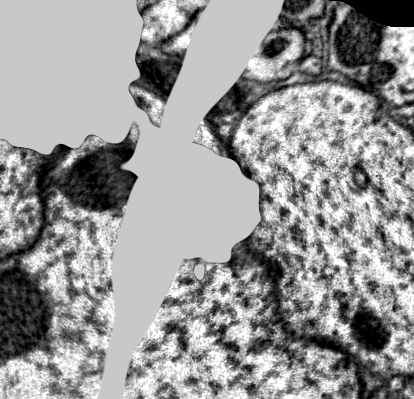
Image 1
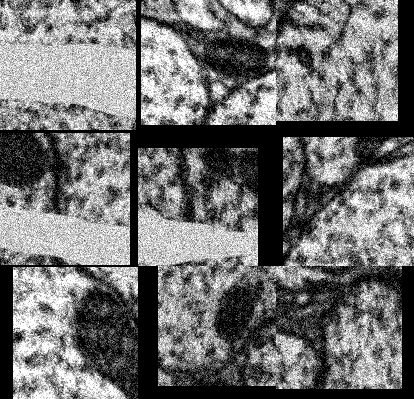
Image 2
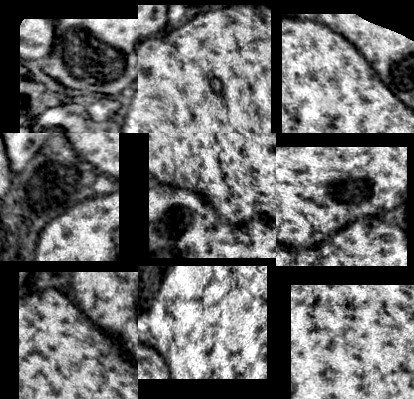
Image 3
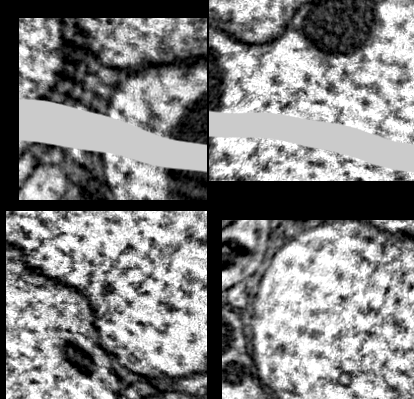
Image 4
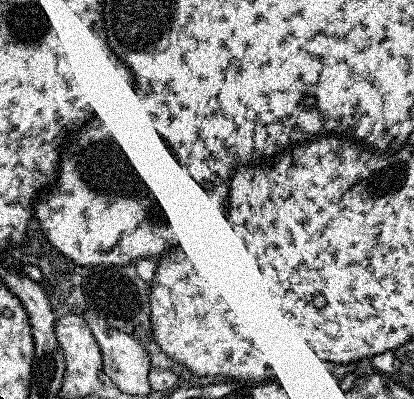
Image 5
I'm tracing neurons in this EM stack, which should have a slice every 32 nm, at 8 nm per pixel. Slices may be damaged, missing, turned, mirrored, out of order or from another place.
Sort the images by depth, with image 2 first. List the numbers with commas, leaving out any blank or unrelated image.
2, 5, 1, 3, 4

